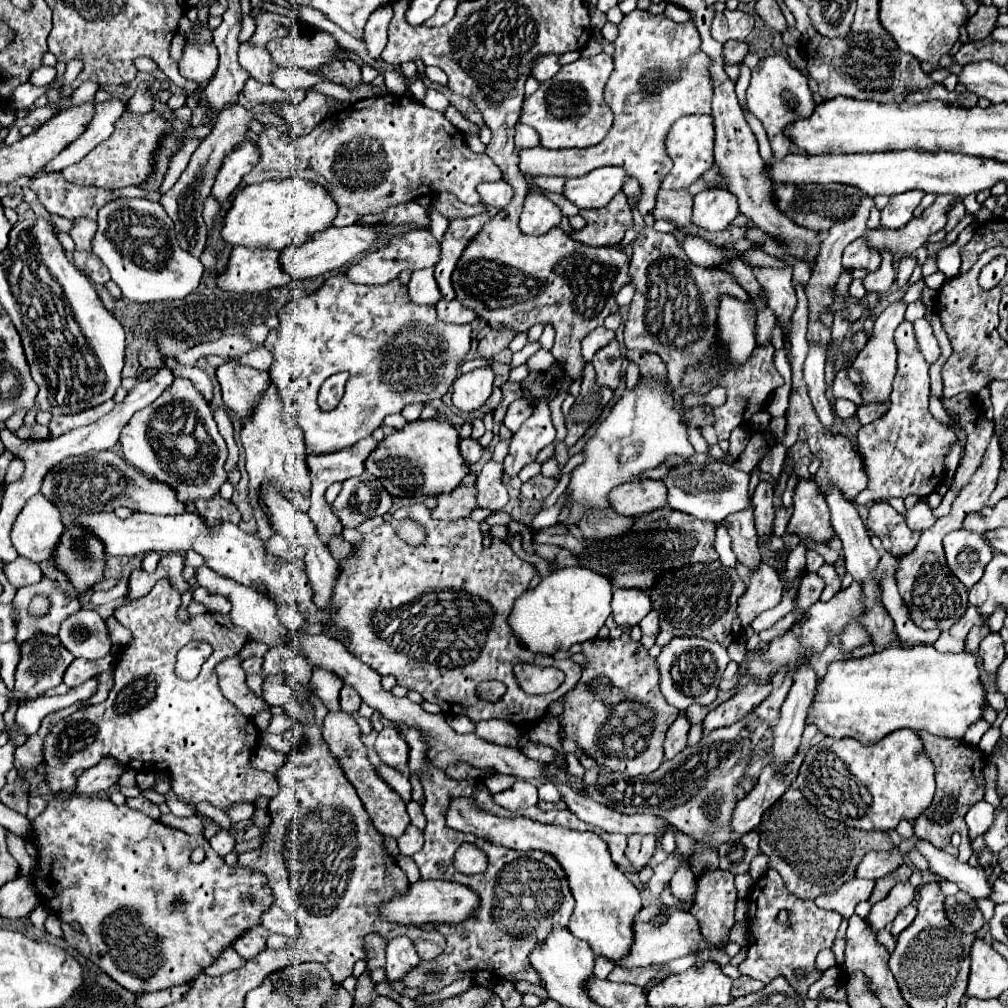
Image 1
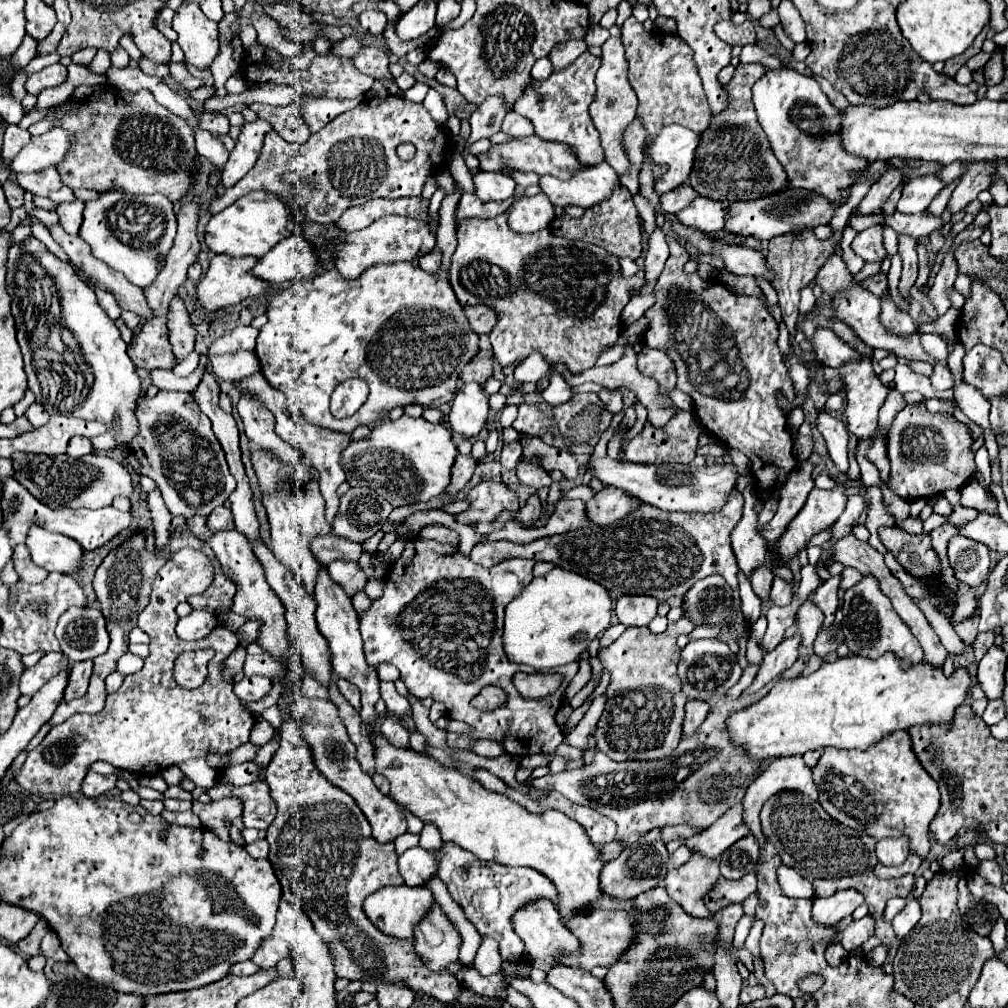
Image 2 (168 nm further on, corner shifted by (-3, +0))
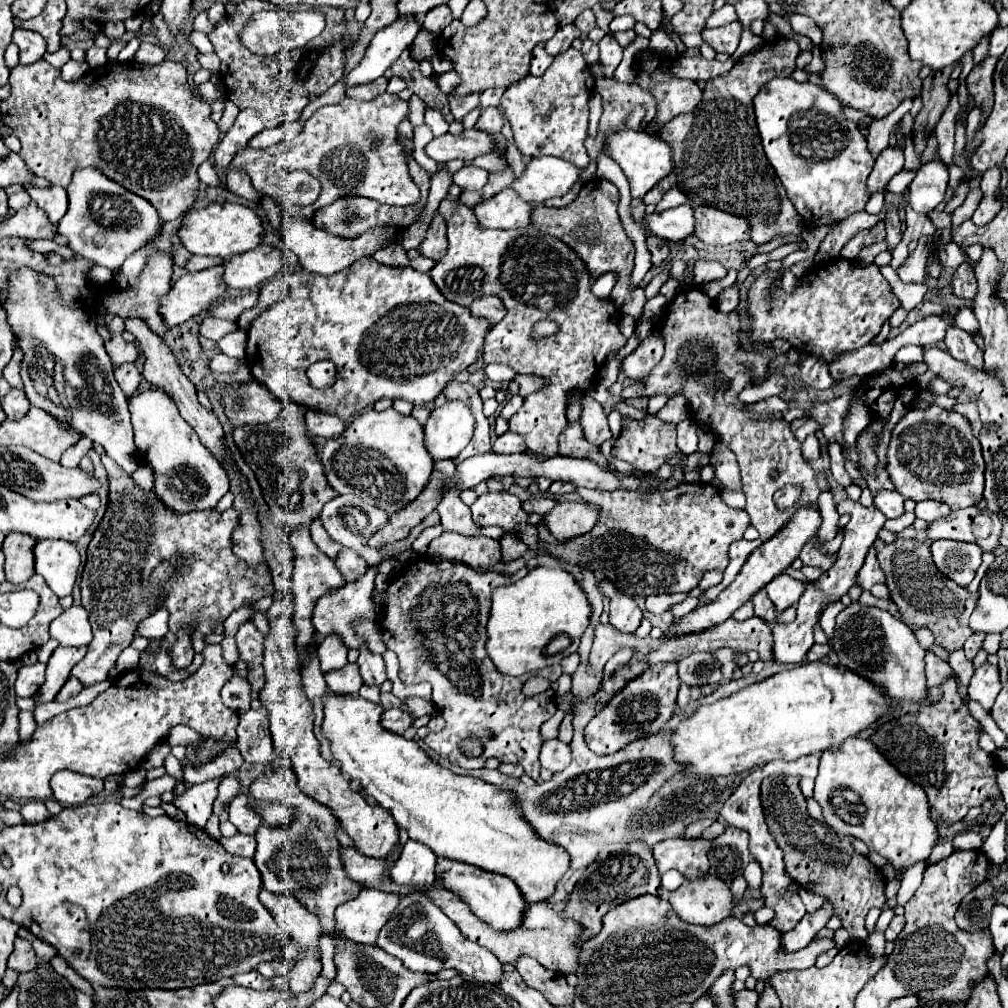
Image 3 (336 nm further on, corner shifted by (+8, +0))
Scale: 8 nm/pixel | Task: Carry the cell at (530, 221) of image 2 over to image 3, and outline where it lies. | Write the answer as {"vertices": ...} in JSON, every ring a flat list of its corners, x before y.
{"vertices":[[512,189,496,193,488,201,480,201,472,207,478,223,488,229,520,229,530,223,532,207,520,199]]}

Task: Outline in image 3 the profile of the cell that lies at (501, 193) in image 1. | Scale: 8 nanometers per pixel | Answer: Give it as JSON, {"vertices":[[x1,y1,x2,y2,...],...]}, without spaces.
{"vertices":[[464,165,462,169,458,169,454,173,454,183,462,189,462,191,474,191,474,189,482,189,488,181,488,171,476,167,476,165]]}

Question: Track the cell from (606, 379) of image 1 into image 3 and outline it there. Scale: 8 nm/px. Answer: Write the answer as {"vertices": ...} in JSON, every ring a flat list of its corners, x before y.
{"vertices":[[582,399,582,407,584,407,582,419,580,419,582,431,584,431,586,439,592,441,592,445,602,447,604,441,612,439,612,433,608,427,608,417,596,399]]}

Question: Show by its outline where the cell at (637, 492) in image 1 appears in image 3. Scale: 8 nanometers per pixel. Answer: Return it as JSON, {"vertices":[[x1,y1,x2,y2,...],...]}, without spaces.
{"vertices":[[572,501,558,503,556,507,552,507,552,511,544,515,542,523,558,541,564,541,588,533,596,525,596,519,598,509,594,505]]}

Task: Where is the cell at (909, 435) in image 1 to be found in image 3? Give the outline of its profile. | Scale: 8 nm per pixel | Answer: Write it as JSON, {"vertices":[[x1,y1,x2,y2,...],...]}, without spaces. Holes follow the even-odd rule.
{"vertices":[[938,407,910,411,894,429,888,447,888,471,896,491,904,499,924,501,936,499,950,509,972,507,982,499,984,491,984,459,980,441,974,437,966,417,956,411],[944,419,944,421,942,421],[914,449,918,453,914,453]]}

